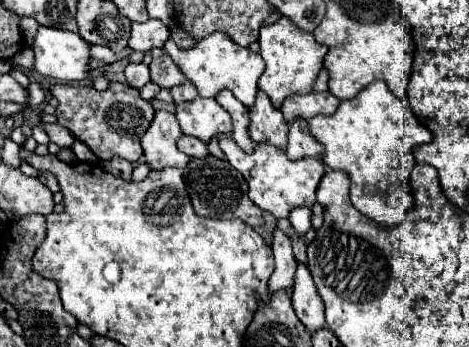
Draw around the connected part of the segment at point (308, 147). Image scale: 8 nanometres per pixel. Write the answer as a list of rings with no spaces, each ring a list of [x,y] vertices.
[[[296,117],[288,123],[288,143],[284,147],[288,159],[302,159],[302,157],[318,157],[322,147],[316,139],[312,139],[308,125],[304,119]]]

